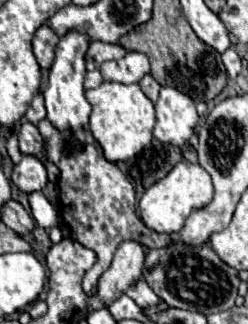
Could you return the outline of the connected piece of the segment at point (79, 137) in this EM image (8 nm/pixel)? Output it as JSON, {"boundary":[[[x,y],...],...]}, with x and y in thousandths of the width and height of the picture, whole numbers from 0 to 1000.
{"boundary":[[[185,367],[161,373],[153,398],[177,423],[202,497],[218,497],[242,522],[242,670],[258,694],[282,701],[290,731],[395,787],[395,812],[339,849],[339,898],[355,910],[387,898],[387,867],[444,824],[452,787],[484,750],[532,738],[589,769],[637,769],[694,744],[685,725],[637,725],[565,682],[548,664],[548,590],[532,565],[460,503],[411,478],[411,454],[387,435],[347,441],[347,398],[234,404]]]}

